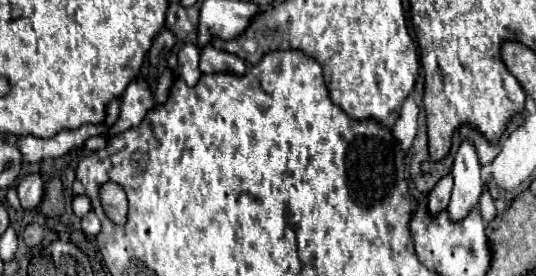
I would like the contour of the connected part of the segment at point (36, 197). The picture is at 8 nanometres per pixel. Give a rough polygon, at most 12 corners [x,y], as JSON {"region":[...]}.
{"region":[[30,173],[18,183],[24,209],[38,207],[44,185],[40,173]]}

